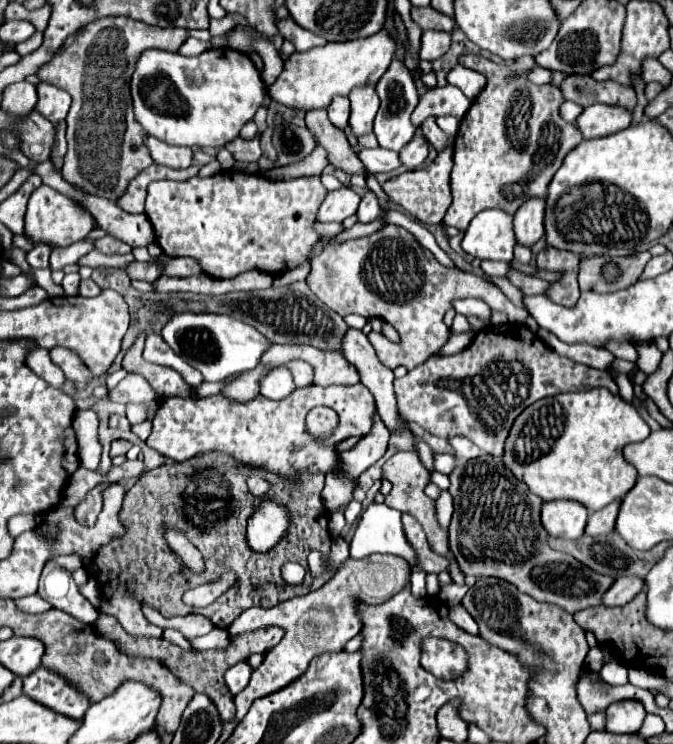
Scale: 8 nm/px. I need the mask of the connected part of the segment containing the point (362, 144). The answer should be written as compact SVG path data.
M372 132L370 134L360 136L358 138L358 144L356 146L352 146L352 148L358 155L365 148L376 148L378 146L379 145L376 136Z

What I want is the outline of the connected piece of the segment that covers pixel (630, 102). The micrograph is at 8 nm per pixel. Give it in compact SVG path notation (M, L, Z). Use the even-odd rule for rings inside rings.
M570 75L560 89L568 101L576 101L582 107L606 103L620 105L632 111L636 105L636 93L630 85L622 85L616 81L598 83L590 75Z

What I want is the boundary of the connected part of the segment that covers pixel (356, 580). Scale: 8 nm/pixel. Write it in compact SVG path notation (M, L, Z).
M370 555L366 559L352 559L348 557L338 573L334 575L332 581L328 581L324 587L302 595L288 599L272 609L262 609L262 607L252 607L244 611L230 627L228 633L230 637L239 635L242 631L254 631L254 629L264 629L266 625L276 625L284 627L286 635L282 641L266 653L264 663L252 673L250 683L234 697L236 701L236 719L244 719L248 713L252 701L266 697L270 693L276 693L278 689L290 685L296 681L310 665L310 661L326 651L342 651L344 645L360 633L362 623L356 611L358 603L370 603L370 605L380 605L382 601L388 601L396 593L400 593L406 585L410 585L410 567L404 559L396 555Z

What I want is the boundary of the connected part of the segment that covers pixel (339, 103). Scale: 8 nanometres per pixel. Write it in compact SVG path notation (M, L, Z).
M334 97L334 101L328 105L328 117L338 129L346 129L348 127L348 117L350 117L348 97Z

